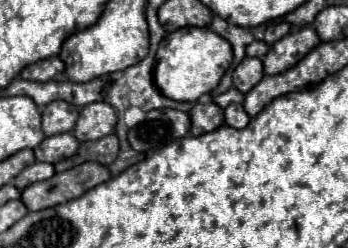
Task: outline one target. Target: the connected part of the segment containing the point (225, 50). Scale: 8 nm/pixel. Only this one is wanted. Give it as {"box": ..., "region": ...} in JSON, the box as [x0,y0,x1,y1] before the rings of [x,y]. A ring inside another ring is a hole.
{"box":[154,27,232,101],"region":[[[182,27],[168,33],[156,51],[154,81],[162,95],[174,101],[198,101],[204,93],[212,93],[232,63],[232,47],[226,39],[210,29]]]}

